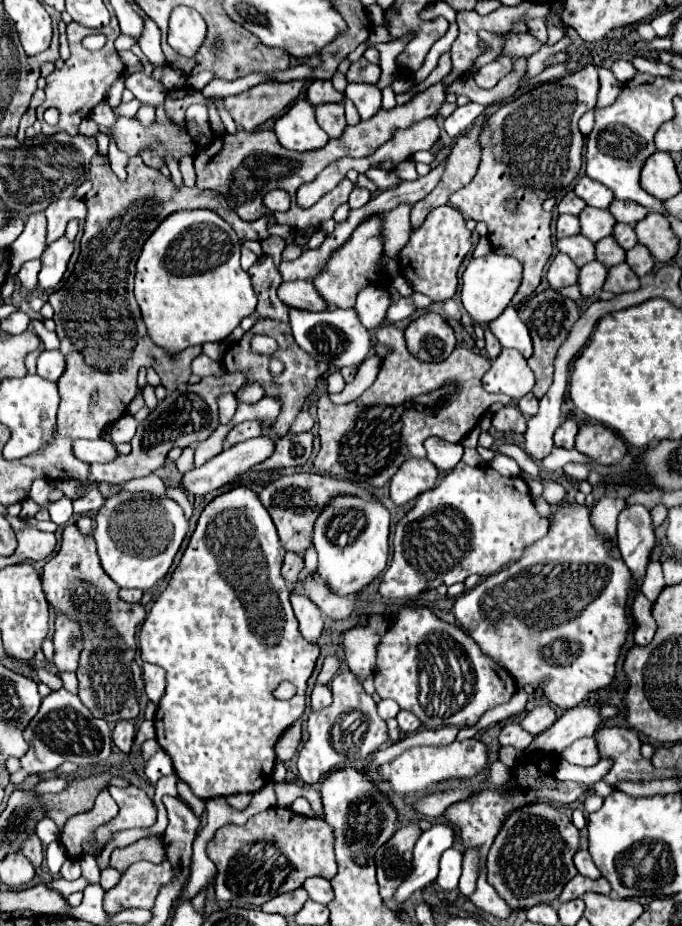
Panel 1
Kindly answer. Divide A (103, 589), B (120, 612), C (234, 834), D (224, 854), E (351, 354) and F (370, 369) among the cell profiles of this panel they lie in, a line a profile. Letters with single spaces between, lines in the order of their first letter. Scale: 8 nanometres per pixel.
A B
C D
E
F

